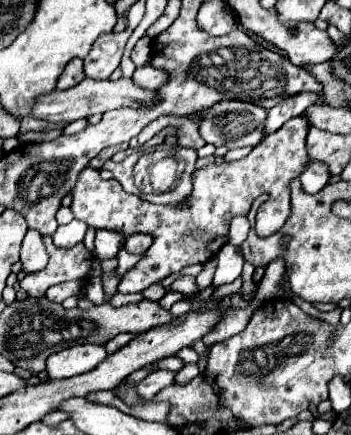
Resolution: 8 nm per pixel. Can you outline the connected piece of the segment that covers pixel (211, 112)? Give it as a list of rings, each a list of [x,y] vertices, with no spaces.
[[[221,101],[217,105],[213,105],[211,109],[205,109],[199,113],[201,115],[201,125],[199,125],[199,133],[205,139],[205,143],[213,143],[215,147],[225,145],[229,149],[237,149],[237,147],[255,147],[261,139],[263,139],[263,121],[265,121],[265,109],[257,107],[257,105],[249,105],[245,101]]]

